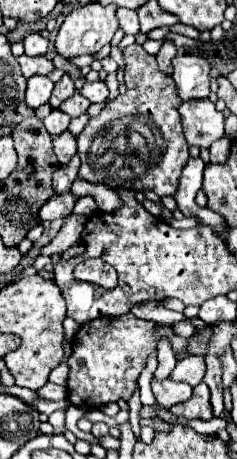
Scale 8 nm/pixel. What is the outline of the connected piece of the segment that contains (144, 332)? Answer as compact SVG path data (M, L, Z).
M131 312L125 314L123 318L99 318L95 322L83 324L73 340L73 354L69 358L69 402L83 410L95 410L109 402L129 400L135 392L135 382L145 366L145 360L151 352L157 350L157 340L161 336L169 336L177 356L185 354L185 338L177 336L171 326L163 326L159 330L155 330L155 326L155 322L139 320Z

